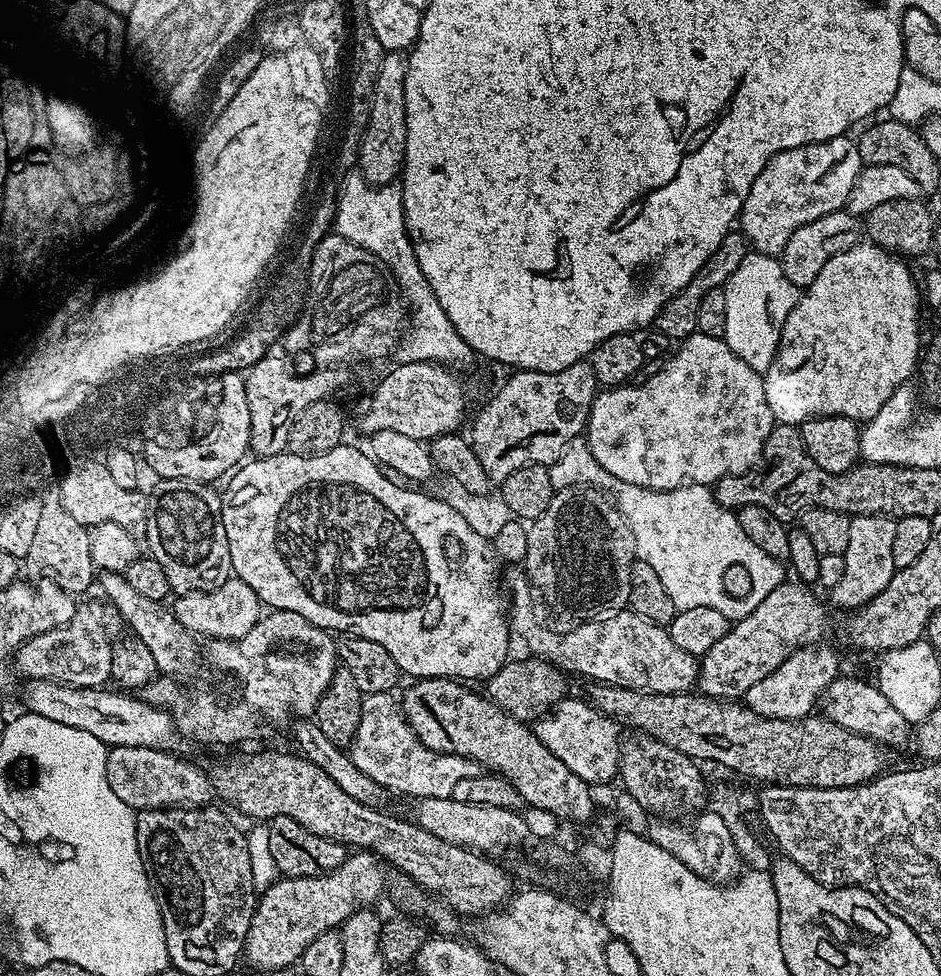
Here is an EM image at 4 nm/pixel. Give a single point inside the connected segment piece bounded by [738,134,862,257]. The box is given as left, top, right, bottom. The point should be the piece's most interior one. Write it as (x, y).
(796, 186)

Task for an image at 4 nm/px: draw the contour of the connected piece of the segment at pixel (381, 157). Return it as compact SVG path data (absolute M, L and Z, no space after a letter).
M385 52L382 68L378 73L370 103L367 105L369 120L366 121L360 144L358 171L368 184L381 188L396 184L401 179L406 154L406 70L408 57L403 52Z

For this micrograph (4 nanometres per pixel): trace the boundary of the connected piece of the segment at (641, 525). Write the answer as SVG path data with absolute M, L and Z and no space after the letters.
M617 483L615 487L614 503L634 534L637 557L658 573L658 579L662 586L666 586L666 594L670 594L670 602L674 602L677 612L691 610L693 606L711 606L713 610L722 610L728 621L735 622L751 614L754 606L758 606L770 590L785 583L785 565L750 542L736 512L720 505L709 485L687 484L669 492L655 492L633 484Z

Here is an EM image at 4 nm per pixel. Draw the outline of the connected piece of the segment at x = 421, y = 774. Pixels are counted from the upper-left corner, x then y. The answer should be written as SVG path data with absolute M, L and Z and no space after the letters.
M379 692L365 695L362 702L362 718L350 745L350 755L354 766L358 766L366 778L374 778L374 782L389 793L401 792L419 801L451 796L454 786L458 786L462 778L481 775L480 765L465 756L430 750L430 746L422 743L408 725L401 701L394 697L392 692Z

